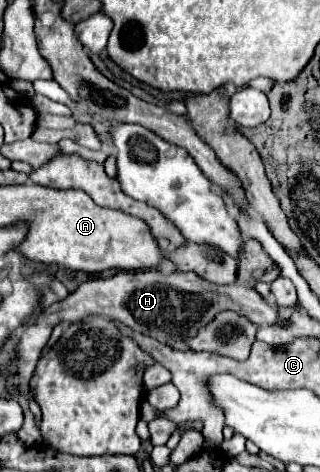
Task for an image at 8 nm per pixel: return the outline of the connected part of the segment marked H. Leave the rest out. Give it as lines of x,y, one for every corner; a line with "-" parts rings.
120,271
114,277
108,279
92,279
82,283
74,293
70,293
66,299
56,303
46,303
44,313
38,317
38,321
22,331
18,357
20,357
20,394
16,398
24,410
24,423
17,432
18,437
27,446
43,444
40,431
36,426
35,418
29,409
28,383
32,377
32,371
40,359
40,351
48,343
52,335
52,329
63,321
70,325
74,321
82,321
88,315
102,315
114,321
122,321
128,325
134,333
154,337
156,341
168,345
172,341
184,341
188,337
194,337
206,323
210,323
220,311
232,309
244,317
248,317
254,325
274,325
276,323
276,311
252,289
250,285
214,285
196,273
158,273
158,271

